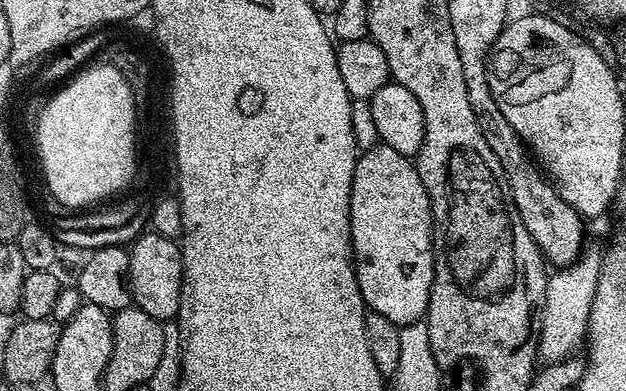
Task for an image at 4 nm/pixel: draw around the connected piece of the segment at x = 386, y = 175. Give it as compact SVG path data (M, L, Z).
M384 145L358 154L349 198L349 224L353 268L366 308L387 317L398 328L422 322L433 284L433 210L410 156Z

